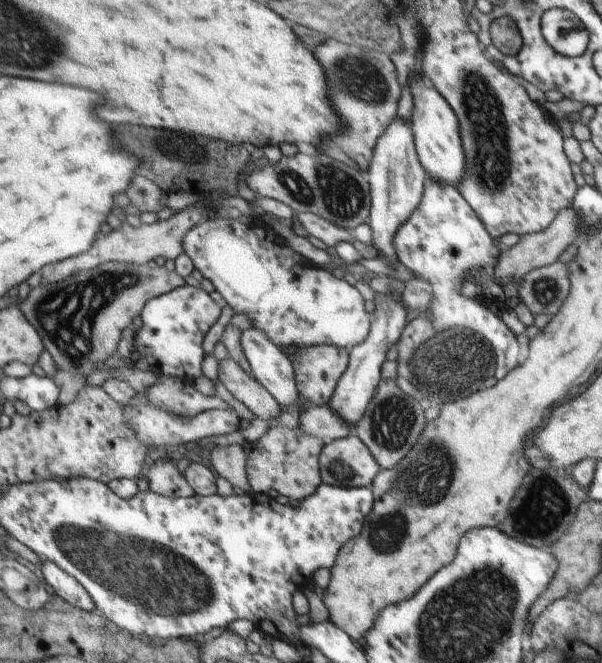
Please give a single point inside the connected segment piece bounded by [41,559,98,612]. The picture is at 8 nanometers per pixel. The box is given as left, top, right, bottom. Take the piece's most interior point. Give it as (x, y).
(67, 586)

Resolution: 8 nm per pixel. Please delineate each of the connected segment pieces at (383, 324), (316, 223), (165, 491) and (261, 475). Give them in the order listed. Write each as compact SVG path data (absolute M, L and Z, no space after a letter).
M400 295L375 296L373 328L365 343L360 343L349 350L349 368L336 388L336 394L328 402L328 406L350 425L354 425L363 417L369 400L374 396L378 383L381 381L381 366L387 359L389 348L399 341L406 326L406 311L399 303Z
M299 213L297 217L310 235L322 240L330 249L336 247L339 242L351 243L356 239L354 232L351 235L348 229L318 216L318 213Z
M165 459L164 462L155 461L148 472L148 477L150 478L150 490L157 493L172 498L195 495L184 472L180 470L180 466L170 459Z
M272 427L259 440L247 459L247 476L254 493L283 494L301 501L313 495L323 482L320 464L321 437L305 433L301 428Z

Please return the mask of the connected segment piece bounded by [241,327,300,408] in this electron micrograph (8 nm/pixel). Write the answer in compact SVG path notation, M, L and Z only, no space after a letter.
M254 327L242 331L241 345L258 382L265 385L266 389L269 389L270 394L280 405L296 408L300 392L298 390L298 384L295 381L297 376L295 375L295 368L290 357L284 353L282 348L275 345L265 335L265 332Z

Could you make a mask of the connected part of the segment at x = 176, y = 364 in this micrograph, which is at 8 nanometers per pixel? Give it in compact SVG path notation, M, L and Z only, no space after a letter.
M187 284L168 294L151 298L143 310L144 324L138 332L137 348L149 358L154 372L192 382L203 375L205 336L220 318L221 312L210 293Z

